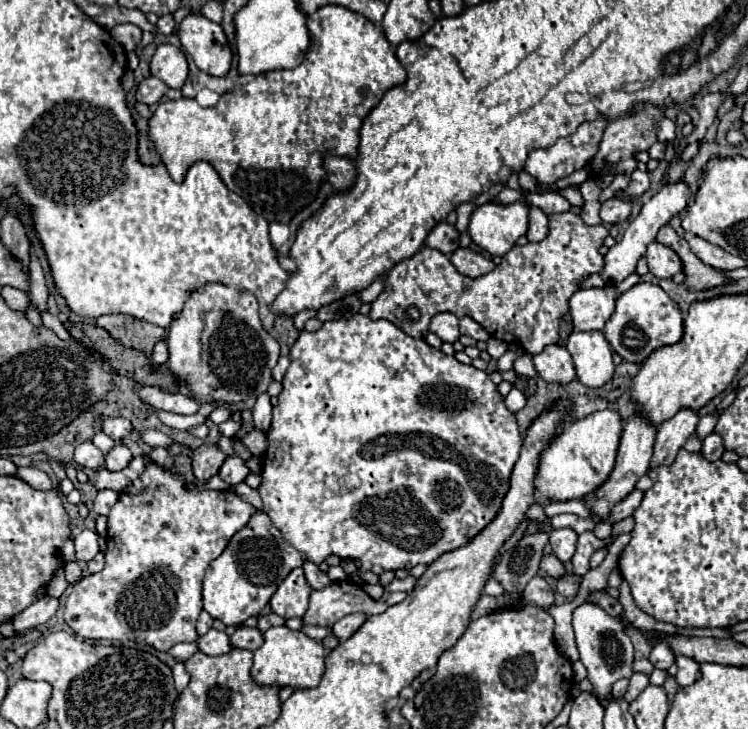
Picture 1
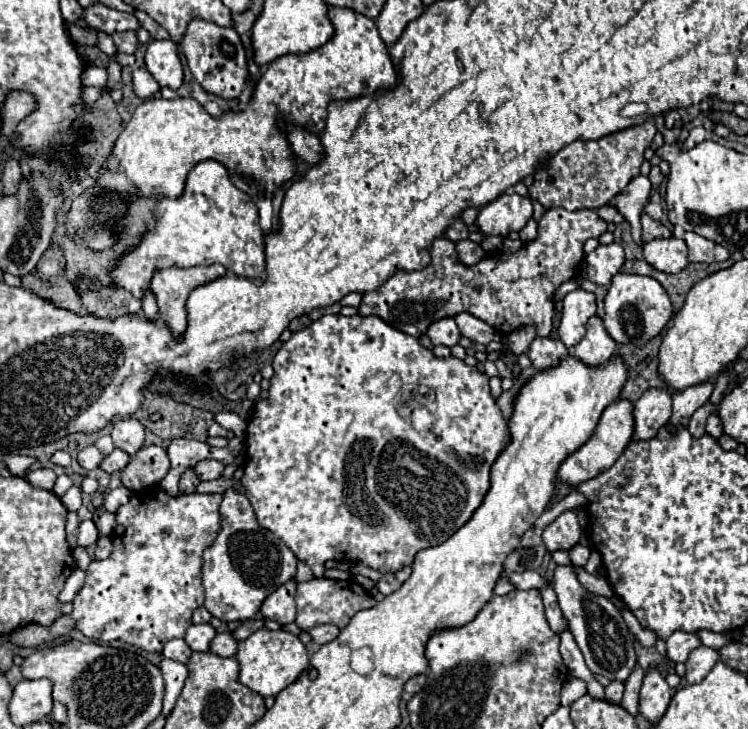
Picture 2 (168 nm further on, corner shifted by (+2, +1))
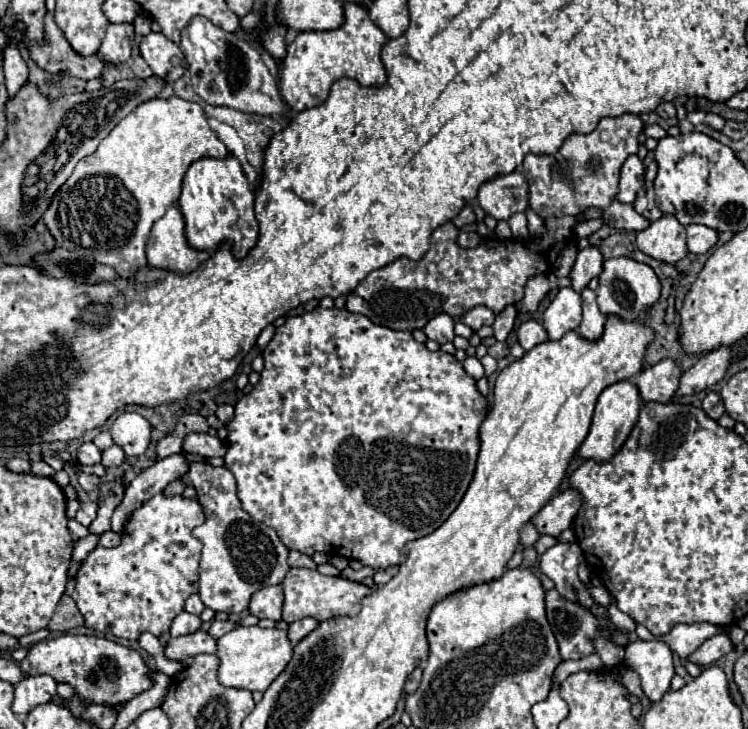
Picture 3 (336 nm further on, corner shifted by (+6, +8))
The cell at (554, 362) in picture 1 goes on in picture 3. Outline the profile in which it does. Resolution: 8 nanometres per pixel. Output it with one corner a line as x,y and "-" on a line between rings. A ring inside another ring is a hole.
534,319
522,323
520,329
518,329
518,343
524,347
524,351
534,349
536,345
544,343
546,339
548,339
548,333
546,333
544,325
540,325
540,323
534,321

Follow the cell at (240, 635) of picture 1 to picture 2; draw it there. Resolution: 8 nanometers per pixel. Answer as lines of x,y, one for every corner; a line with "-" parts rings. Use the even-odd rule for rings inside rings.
224,632
224,634
214,636
214,640
210,642
210,652
216,656
234,656
236,646
238,646
238,642
232,638
232,634

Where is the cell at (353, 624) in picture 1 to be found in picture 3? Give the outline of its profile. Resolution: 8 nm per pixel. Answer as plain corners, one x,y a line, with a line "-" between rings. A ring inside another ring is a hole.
306,617
306,619
296,621
296,623
290,625
290,629
288,629
288,637
290,637
290,641
296,645
296,643
302,641
306,635
310,635
316,627
318,627
318,621
312,619
312,617

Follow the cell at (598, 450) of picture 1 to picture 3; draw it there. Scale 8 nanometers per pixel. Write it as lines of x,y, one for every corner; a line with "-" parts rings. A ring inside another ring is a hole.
618,381
610,387
606,387
602,391
602,395
598,397
596,403
596,411
592,417
592,427
588,437
584,439
584,443
578,449
578,457
582,459
594,459
594,461
610,461
610,457
614,457
614,453
618,453
618,449
622,449
624,441
628,439
632,427
638,421
638,411
642,407
642,399
638,393
638,387
630,381

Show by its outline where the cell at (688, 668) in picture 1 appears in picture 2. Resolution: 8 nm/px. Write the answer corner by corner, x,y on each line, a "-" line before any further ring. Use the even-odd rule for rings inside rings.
700,646
696,650
690,652
688,656
688,670
686,670
686,680
688,684
696,684
696,682
702,682
702,678
710,672
710,668
714,668
714,664
720,660
720,652
714,650
714,648
708,648
708,646

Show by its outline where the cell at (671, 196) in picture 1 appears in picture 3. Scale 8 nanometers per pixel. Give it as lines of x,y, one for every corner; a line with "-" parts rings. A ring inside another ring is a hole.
590,245
586,249
580,249
578,257
576,257
576,263
570,271
570,277
574,279
572,287
578,289
578,291
586,289
590,279
594,279
602,273
602,263
604,263
604,257
602,257
598,247

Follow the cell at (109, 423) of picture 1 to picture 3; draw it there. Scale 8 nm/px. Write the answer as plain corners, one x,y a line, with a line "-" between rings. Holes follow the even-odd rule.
120,413
114,425
110,427
110,435
116,445
124,449
126,455
142,455
150,445
150,423
138,413

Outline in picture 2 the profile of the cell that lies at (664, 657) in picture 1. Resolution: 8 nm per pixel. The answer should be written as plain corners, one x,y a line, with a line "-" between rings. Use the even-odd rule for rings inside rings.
674,632
668,640
666,640
666,648
668,648
668,658
672,662
686,662
688,654
700,646
700,638
698,634
688,634
688,632

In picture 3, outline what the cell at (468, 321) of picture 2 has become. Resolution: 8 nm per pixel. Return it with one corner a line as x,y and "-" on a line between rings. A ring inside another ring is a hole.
474,307
474,309
466,311
464,315
460,315
458,321
464,323
464,325
468,325
472,331
478,331
484,325
492,325
494,317
496,315
490,309
486,309
486,307

